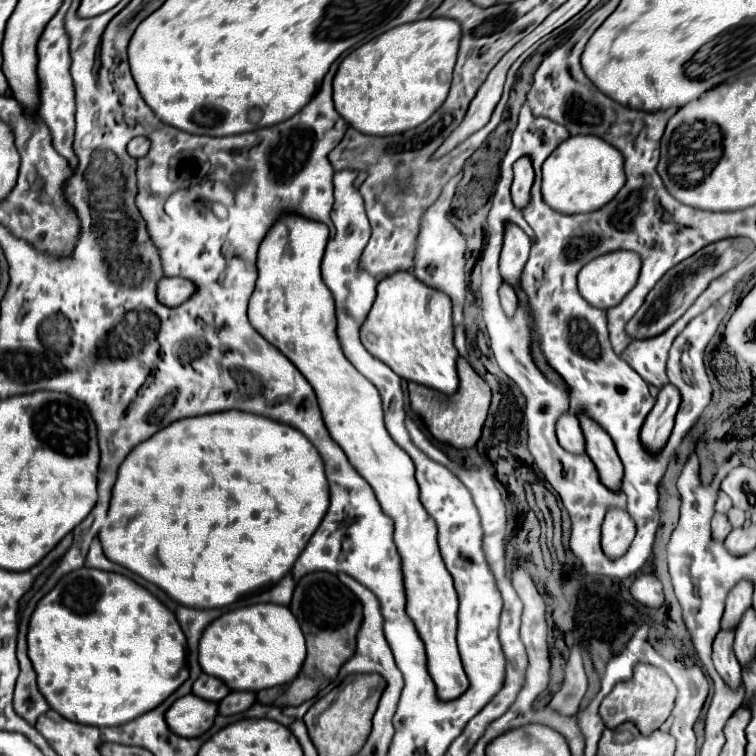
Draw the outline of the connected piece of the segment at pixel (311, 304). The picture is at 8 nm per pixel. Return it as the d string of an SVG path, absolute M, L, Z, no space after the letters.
M294 212L282 214L268 230L264 240L258 248L258 282L256 290L248 304L248 318L250 324L282 354L286 354L294 366L312 382L312 388L318 396L318 404L322 410L322 418L330 436L338 442L338 446L348 456L350 464L370 482L376 492L376 498L382 510L394 520L394 542L402 556L402 570L404 570L404 586L406 586L406 612L414 620L428 656L428 672L436 684L436 692L442 700L458 698L468 688L468 678L464 674L458 644L456 644L456 612L458 612L458 596L454 590L454 580L446 570L446 564L440 556L438 548L438 526L426 508L420 502L418 484L414 478L414 462L410 456L400 450L400 446L390 438L388 430L384 428L382 420L382 402L376 386L366 380L342 354L338 338L336 338L336 316L334 316L334 298L328 286L322 282L320 276L320 262L324 256L324 248L328 242L328 226Z

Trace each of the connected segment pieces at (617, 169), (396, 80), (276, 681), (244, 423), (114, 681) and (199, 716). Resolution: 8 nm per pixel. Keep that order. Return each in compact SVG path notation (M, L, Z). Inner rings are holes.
M570 136L542 166L542 198L562 214L584 214L606 206L624 186L624 156L596 136Z
M426 18L396 26L378 36L378 40L362 44L342 60L334 76L334 106L338 114L352 128L370 136L392 136L420 126L442 106L448 96L452 72L458 58L460 36L460 24L456 24L456 20Z
M252 604L222 614L204 630L198 654L198 662L206 674L216 676L230 690L250 692L292 682L298 676L304 658L304 634L288 606L280 604Z
M228 410L228 412L208 414L208 416L192 416L192 418L176 420L170 426L156 432L154 436L150 436L148 440L144 440L144 444L140 442L130 452L130 456L126 456L124 464L120 464L118 468L118 478L112 488L110 510L108 510L104 526L98 532L98 540L108 560L156 584L178 604L188 608L222 608L232 604L246 592L276 584L284 574L288 574L296 558L300 556L308 540L312 538L312 534L318 530L322 518L326 516L326 510L328 510L328 482L324 476L324 464L316 448L312 448L310 440L306 440L306 436L292 426L274 422L264 416L246 414L240 410Z
M80 568L60 578L38 602L28 626L28 656L50 708L90 726L120 726L134 720L164 702L188 678L186 638L176 616L130 578L92 568Z
M194 694L178 698L166 710L168 728L182 738L202 736L216 718L216 704L208 700L200 700Z

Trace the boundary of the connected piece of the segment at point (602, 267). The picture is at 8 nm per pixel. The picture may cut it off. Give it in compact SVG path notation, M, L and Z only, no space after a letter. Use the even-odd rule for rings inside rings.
M616 250L616 252L602 254L602 256L590 260L578 272L578 290L592 306L608 310L608 308L620 304L622 298L636 286L638 276L640 276L640 268L642 268L642 260L640 260L640 256L636 252Z

